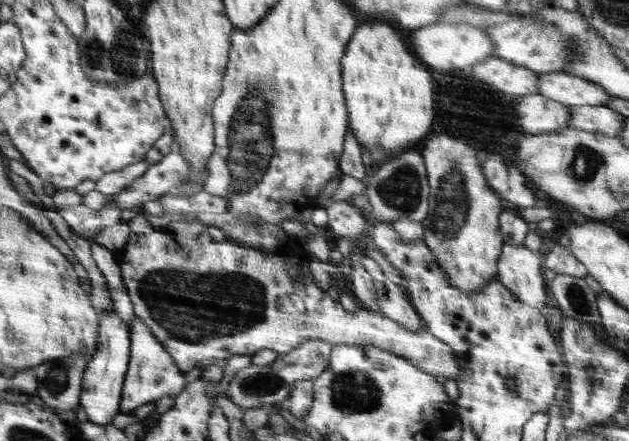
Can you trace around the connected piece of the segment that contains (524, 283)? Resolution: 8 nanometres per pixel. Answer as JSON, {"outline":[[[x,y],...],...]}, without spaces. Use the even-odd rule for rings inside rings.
{"outline":[[[503,244],[497,262],[498,279],[506,289],[518,297],[519,301],[533,308],[543,308],[547,305],[546,283],[541,271],[540,252],[529,250],[525,244],[512,246]]]}

